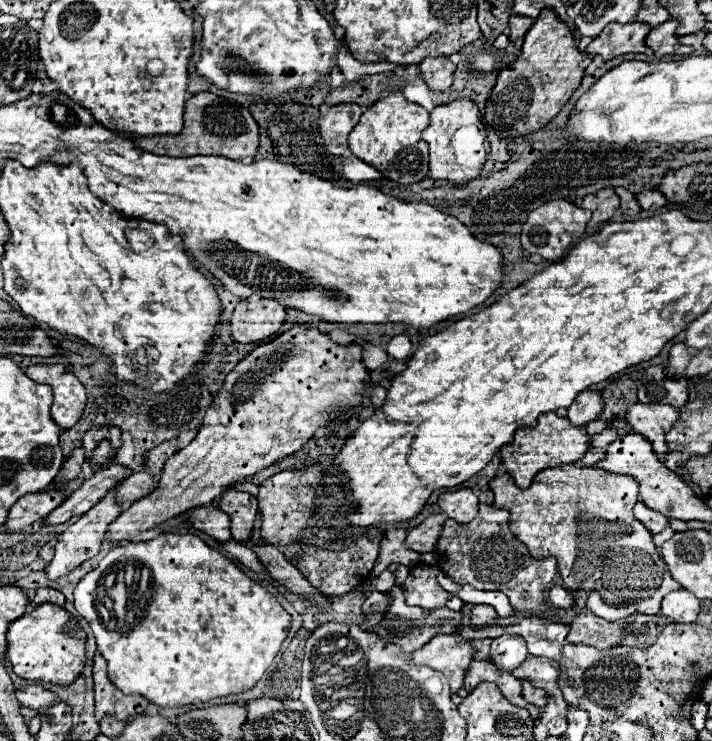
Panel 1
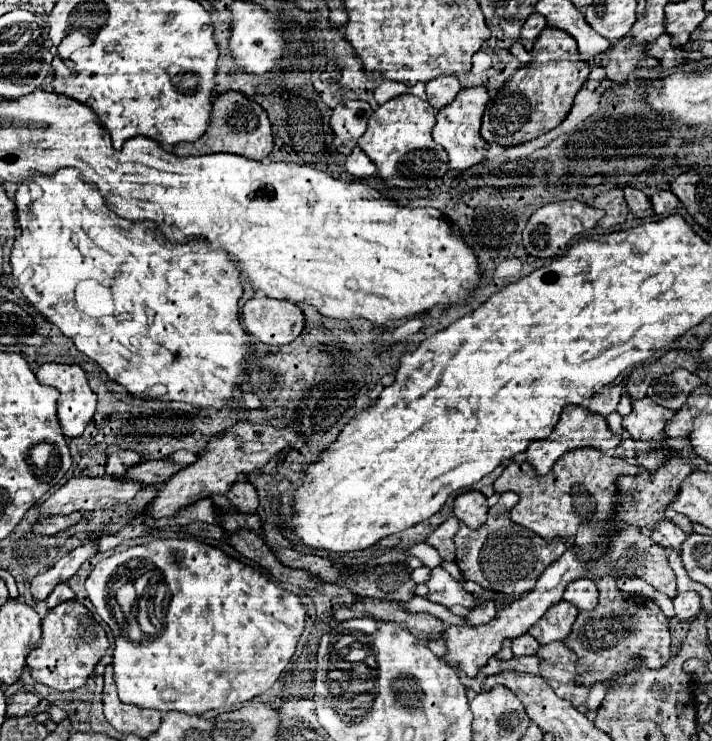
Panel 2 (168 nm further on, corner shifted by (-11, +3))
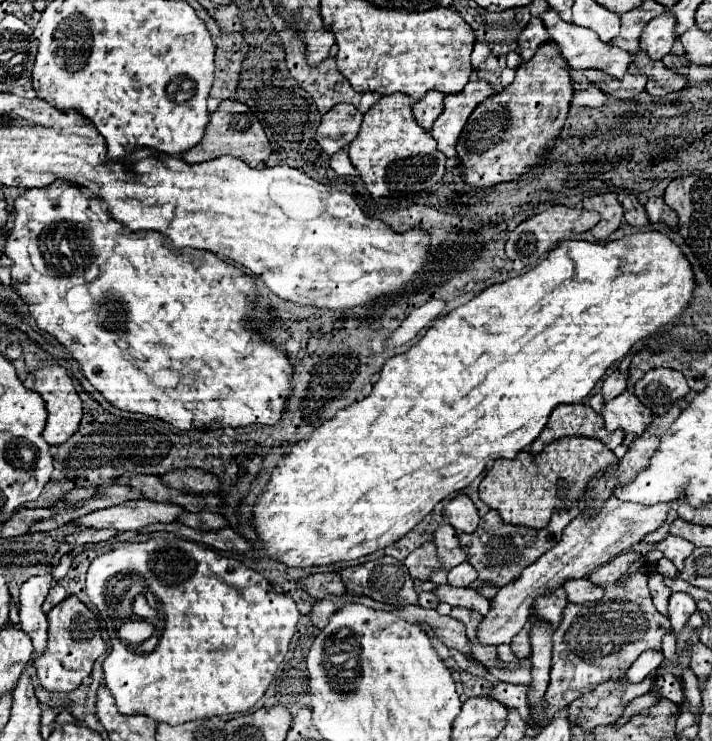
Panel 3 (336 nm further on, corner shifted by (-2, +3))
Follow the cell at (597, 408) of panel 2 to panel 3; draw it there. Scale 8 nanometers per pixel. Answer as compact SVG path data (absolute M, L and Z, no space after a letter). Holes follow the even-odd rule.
M619 371L611 373L605 381L603 381L603 387L601 387L601 395L603 395L603 401L609 401L617 395L621 395L627 387L627 375L621 375Z

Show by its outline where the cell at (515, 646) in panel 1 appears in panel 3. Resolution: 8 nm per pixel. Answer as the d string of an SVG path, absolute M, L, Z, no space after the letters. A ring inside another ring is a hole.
M527 623L527 625L525 625L525 629L521 629L521 633L519 633L519 635L515 635L515 637L513 637L513 641L511 641L511 649L513 649L513 653L517 655L517 659L527 657L527 655L531 653L529 631L531 631L531 623Z

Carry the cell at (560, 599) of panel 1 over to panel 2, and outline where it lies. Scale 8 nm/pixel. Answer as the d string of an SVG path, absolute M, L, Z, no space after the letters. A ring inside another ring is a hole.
M590 579L572 581L564 591L564 601L576 605L578 609L594 609L598 603L596 583Z

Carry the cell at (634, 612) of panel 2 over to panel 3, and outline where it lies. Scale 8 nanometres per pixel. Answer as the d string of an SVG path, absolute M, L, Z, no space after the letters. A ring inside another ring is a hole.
M639 551L621 553L589 575L589 581L605 589L603 599L583 605L569 603L565 607L563 621L553 633L551 681L545 693L545 699L549 703L549 717L553 711L557 713L559 709L563 709L563 705L569 705L603 681L617 681L617 677L625 673L643 651L661 651L661 637L671 625L669 619L661 615L651 601L645 569L629 573L625 585L615 585L615 581L627 573L629 565L637 557L641 557Z

